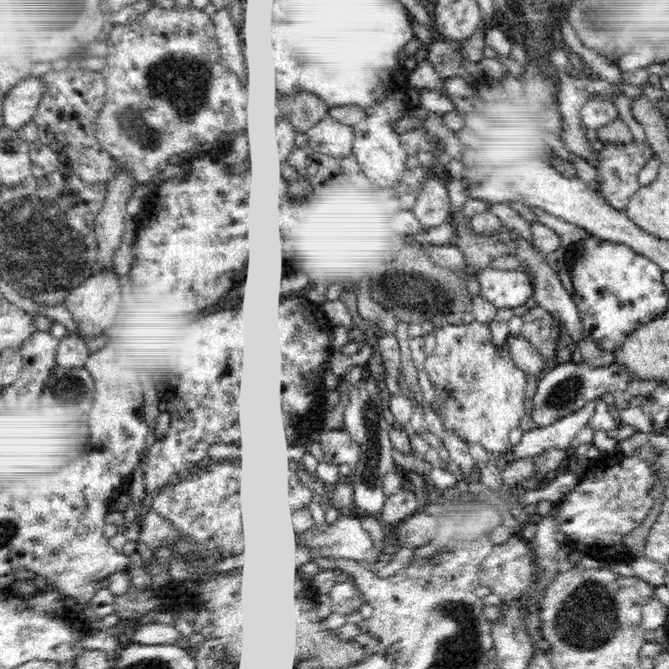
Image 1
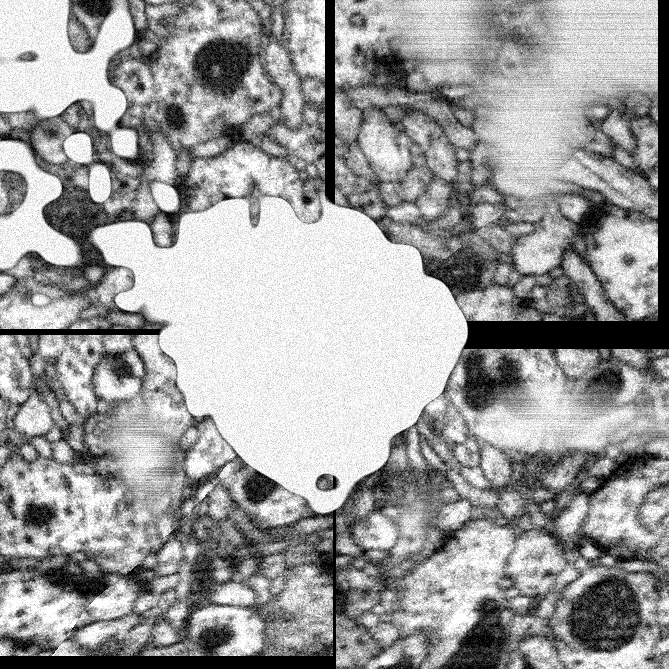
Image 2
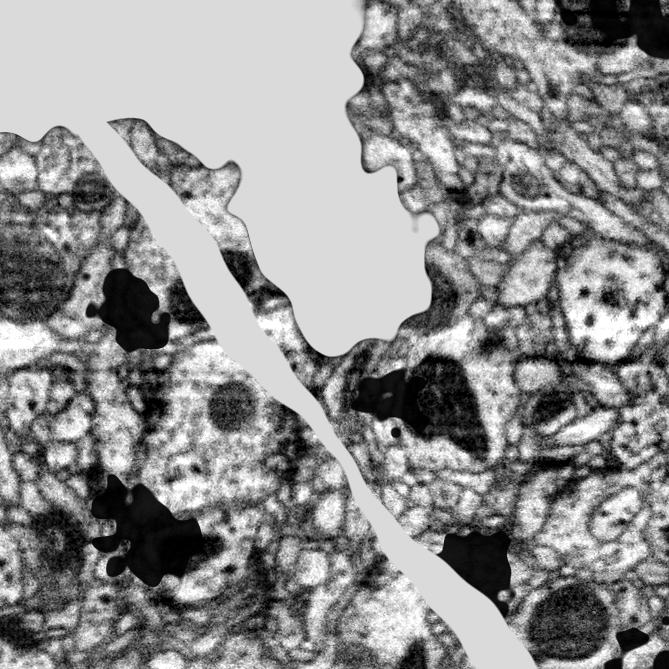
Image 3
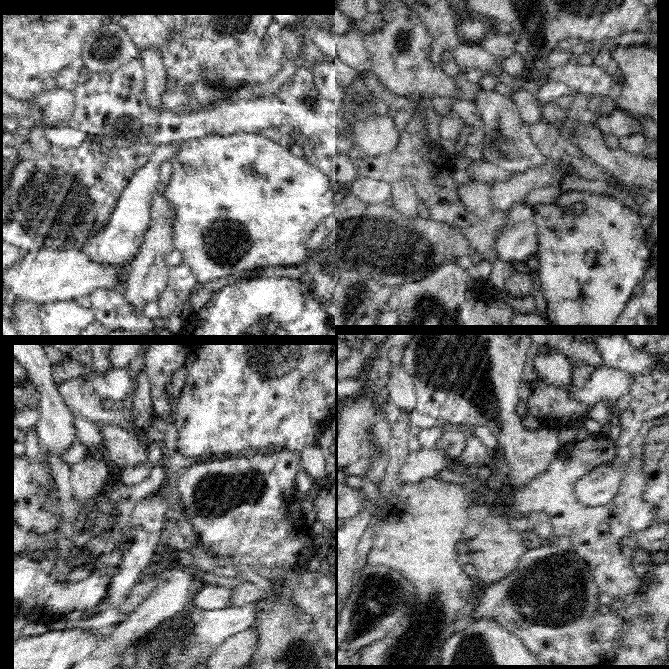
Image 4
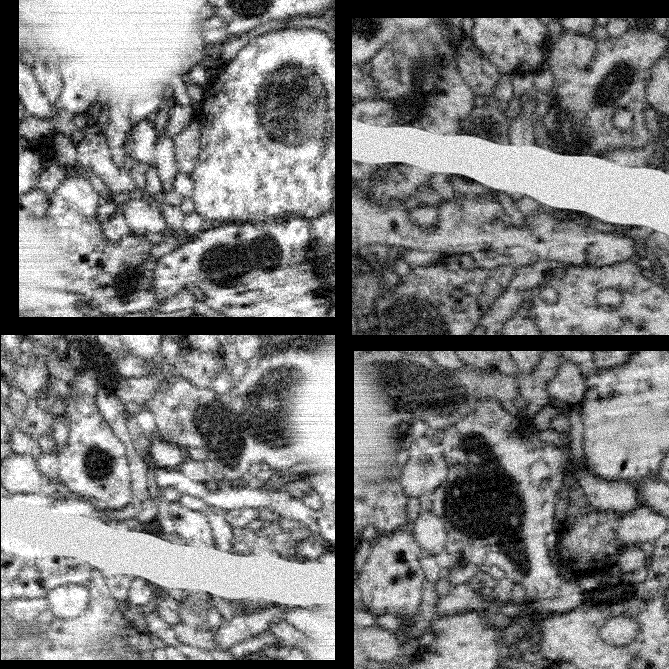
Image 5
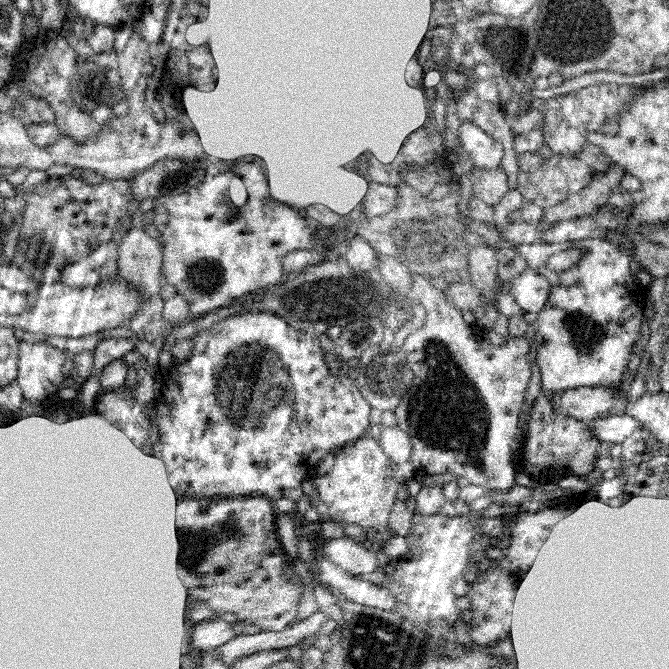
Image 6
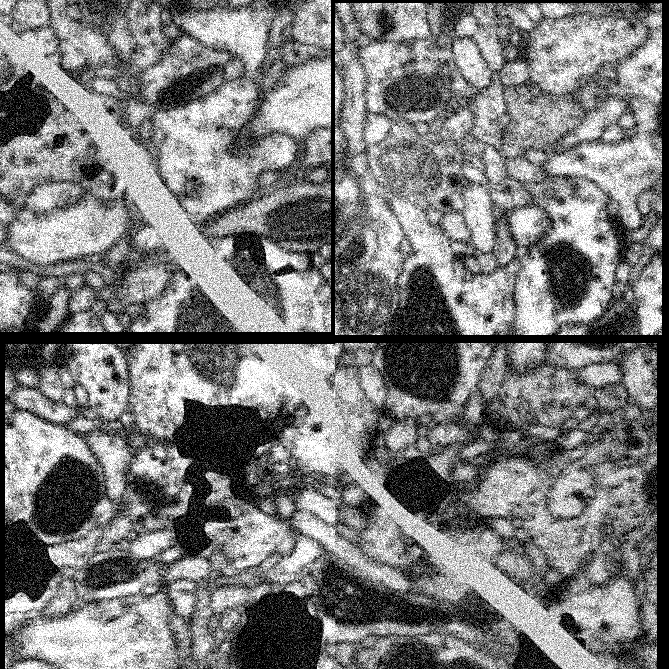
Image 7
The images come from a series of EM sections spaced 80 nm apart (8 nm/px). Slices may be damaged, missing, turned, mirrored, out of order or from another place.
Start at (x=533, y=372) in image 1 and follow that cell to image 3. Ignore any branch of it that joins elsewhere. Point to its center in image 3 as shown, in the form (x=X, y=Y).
(x=532, y=374)

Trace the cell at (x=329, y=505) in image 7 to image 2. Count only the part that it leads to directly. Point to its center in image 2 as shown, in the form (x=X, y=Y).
(x=376, y=531)

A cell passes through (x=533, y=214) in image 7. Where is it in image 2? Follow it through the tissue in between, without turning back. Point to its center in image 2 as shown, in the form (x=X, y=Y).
(x=536, y=254)

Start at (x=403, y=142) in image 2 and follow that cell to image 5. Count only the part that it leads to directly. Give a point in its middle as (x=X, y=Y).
(x=69, y=602)

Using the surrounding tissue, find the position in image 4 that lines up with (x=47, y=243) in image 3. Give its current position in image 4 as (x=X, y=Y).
(x=84, y=183)

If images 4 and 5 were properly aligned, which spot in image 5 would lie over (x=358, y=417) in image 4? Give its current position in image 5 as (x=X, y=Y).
(x=385, y=559)

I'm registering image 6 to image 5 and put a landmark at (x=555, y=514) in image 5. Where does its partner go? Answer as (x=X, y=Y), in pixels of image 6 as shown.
(x=515, y=422)

